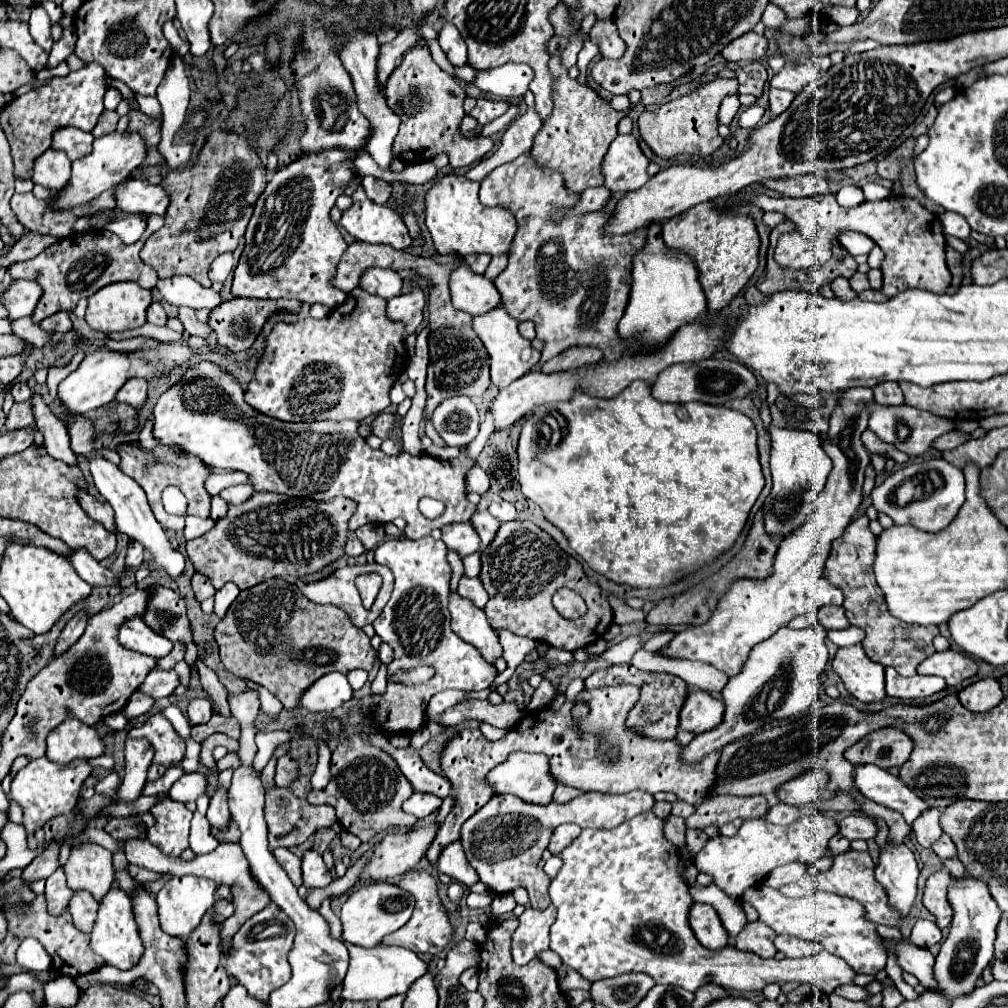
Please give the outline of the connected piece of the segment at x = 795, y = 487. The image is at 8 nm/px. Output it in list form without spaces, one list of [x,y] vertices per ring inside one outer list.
[[[770,427],[770,435],[772,435],[770,471],[774,485],[764,501],[764,523],[768,533],[772,535],[778,533],[784,537],[806,521],[808,513],[812,511],[814,499],[818,497],[826,483],[826,477],[832,469],[832,461],[824,453],[820,439],[812,431]]]

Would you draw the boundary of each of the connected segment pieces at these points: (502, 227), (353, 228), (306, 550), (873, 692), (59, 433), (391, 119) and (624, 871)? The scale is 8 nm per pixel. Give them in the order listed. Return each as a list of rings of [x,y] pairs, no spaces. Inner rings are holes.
[[[456,173],[438,175],[434,179],[430,191],[426,193],[426,201],[424,203],[426,203],[426,227],[428,227],[428,231],[432,235],[436,251],[440,251],[440,253],[456,251],[462,257],[466,257],[470,253],[488,253],[488,255],[508,253],[512,237],[516,233],[516,219],[504,207],[484,207],[478,201],[478,189],[480,189],[480,183],[470,181],[464,175],[456,175]]]
[[[362,185],[352,195],[354,203],[342,211],[340,225],[356,239],[368,243],[388,243],[394,249],[406,249],[412,243],[402,217],[388,205],[378,205],[366,197]]]
[[[254,493],[246,503],[228,507],[228,515],[216,521],[206,535],[186,543],[188,559],[198,573],[212,579],[220,589],[232,581],[240,589],[250,589],[272,577],[306,577],[322,571],[326,565],[344,555],[348,541],[348,521],[356,511],[356,503],[348,497],[332,497],[332,501],[286,499],[280,493]]]
[[[862,645],[840,647],[832,659],[834,673],[840,675],[844,687],[862,703],[880,701],[884,691],[884,667],[874,663],[862,649]]]
[[[32,393],[30,403],[36,419],[36,429],[44,435],[46,451],[56,459],[68,461],[70,465],[76,463],[76,457],[70,449],[70,437],[68,437],[66,425],[50,411],[50,407],[44,403],[40,393]]]
[[[352,35],[340,49],[340,61],[344,65],[344,69],[350,73],[352,77],[352,83],[354,83],[354,89],[356,89],[356,103],[358,103],[358,109],[360,113],[370,121],[370,139],[368,139],[368,153],[374,157],[374,161],[380,165],[380,169],[384,171],[390,171],[390,165],[392,165],[392,141],[398,133],[398,127],[400,127],[400,117],[388,107],[388,101],[384,97],[384,91],[380,89],[380,83],[378,83],[378,75],[376,75],[376,65],[378,65],[378,41],[376,41],[376,35]]]
[[[652,811],[640,813],[614,829],[582,829],[582,833],[564,849],[564,867],[558,877],[550,883],[550,899],[558,909],[556,921],[550,927],[550,949],[562,957],[562,963],[576,969],[584,979],[598,981],[606,977],[618,977],[622,973],[648,973],[656,983],[680,985],[686,991],[696,991],[704,983],[716,983],[724,989],[736,991],[762,991],[768,983],[784,985],[786,981],[808,981],[822,993],[832,993],[834,987],[852,983],[856,973],[838,955],[820,951],[812,957],[798,957],[782,961],[762,959],[756,953],[740,951],[734,945],[722,949],[706,949],[694,937],[688,925],[688,909],[692,897],[686,883],[670,867],[670,859],[664,857],[673,848],[662,833],[662,819]]]

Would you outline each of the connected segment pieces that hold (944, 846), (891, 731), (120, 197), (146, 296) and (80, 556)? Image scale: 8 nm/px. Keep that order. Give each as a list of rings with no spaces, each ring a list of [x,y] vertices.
[[[942,835],[934,845],[932,845],[934,853],[944,861],[944,859],[952,859],[956,857],[956,845],[952,843],[952,839],[948,835]]]
[[[880,727],[862,737],[844,751],[844,757],[856,763],[874,763],[884,769],[900,767],[914,749],[912,739],[900,727]]]
[[[126,179],[114,187],[116,211],[124,213],[156,213],[164,215],[168,207],[168,195],[160,185],[150,185],[142,179]]]
[[[136,283],[106,285],[88,297],[86,321],[102,333],[136,329],[146,323],[146,309],[152,303],[152,293]]]
[[[74,549],[66,559],[86,583],[90,585],[112,585],[114,583],[112,571],[102,567],[86,549]]]

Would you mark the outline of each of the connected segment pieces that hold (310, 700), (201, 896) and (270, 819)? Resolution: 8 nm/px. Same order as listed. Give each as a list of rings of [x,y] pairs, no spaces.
[[[328,673],[314,681],[298,701],[300,709],[306,709],[310,713],[320,711],[334,711],[340,705],[344,705],[352,697],[352,687],[346,681],[346,675],[342,673]]]
[[[192,875],[184,877],[172,877],[166,881],[166,885],[158,891],[156,901],[158,901],[158,917],[160,917],[160,927],[168,935],[176,935],[186,939],[202,921],[202,917],[210,911],[214,905],[214,893],[216,893],[216,883]]]
[[[274,787],[266,791],[266,823],[268,823],[268,841],[270,849],[276,847],[294,847],[304,843],[318,827],[330,827],[332,821],[336,821],[334,809],[328,805],[310,805],[306,799],[296,797],[290,789]]]

